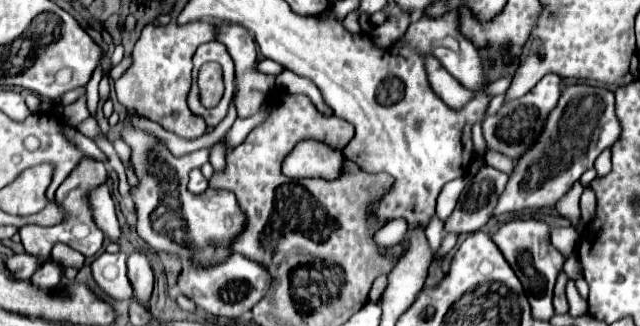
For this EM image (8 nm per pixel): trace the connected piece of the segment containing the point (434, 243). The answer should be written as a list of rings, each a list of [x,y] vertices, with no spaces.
[[[434,215],[426,230],[425,235],[429,241],[430,247],[433,251],[433,255],[437,252],[437,249],[439,249],[441,245],[441,241],[443,240],[443,237],[445,235],[444,232],[444,224],[443,222],[437,217],[437,215]]]

